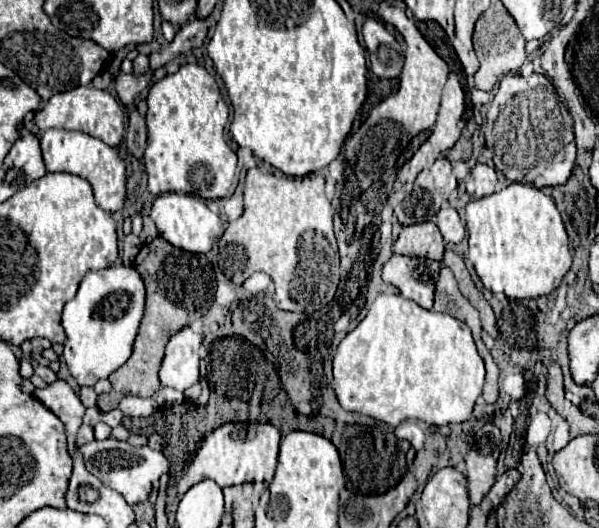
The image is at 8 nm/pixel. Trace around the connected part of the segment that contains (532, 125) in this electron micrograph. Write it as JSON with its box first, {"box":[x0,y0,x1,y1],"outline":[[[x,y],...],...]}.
{"box":[492,73,576,187],"outline":[[[534,73],[524,79],[520,75],[504,77],[496,95],[500,113],[492,125],[494,165],[510,181],[528,183],[534,187],[556,187],[572,175],[576,145],[572,133],[572,117],[568,115],[554,85]]]}

